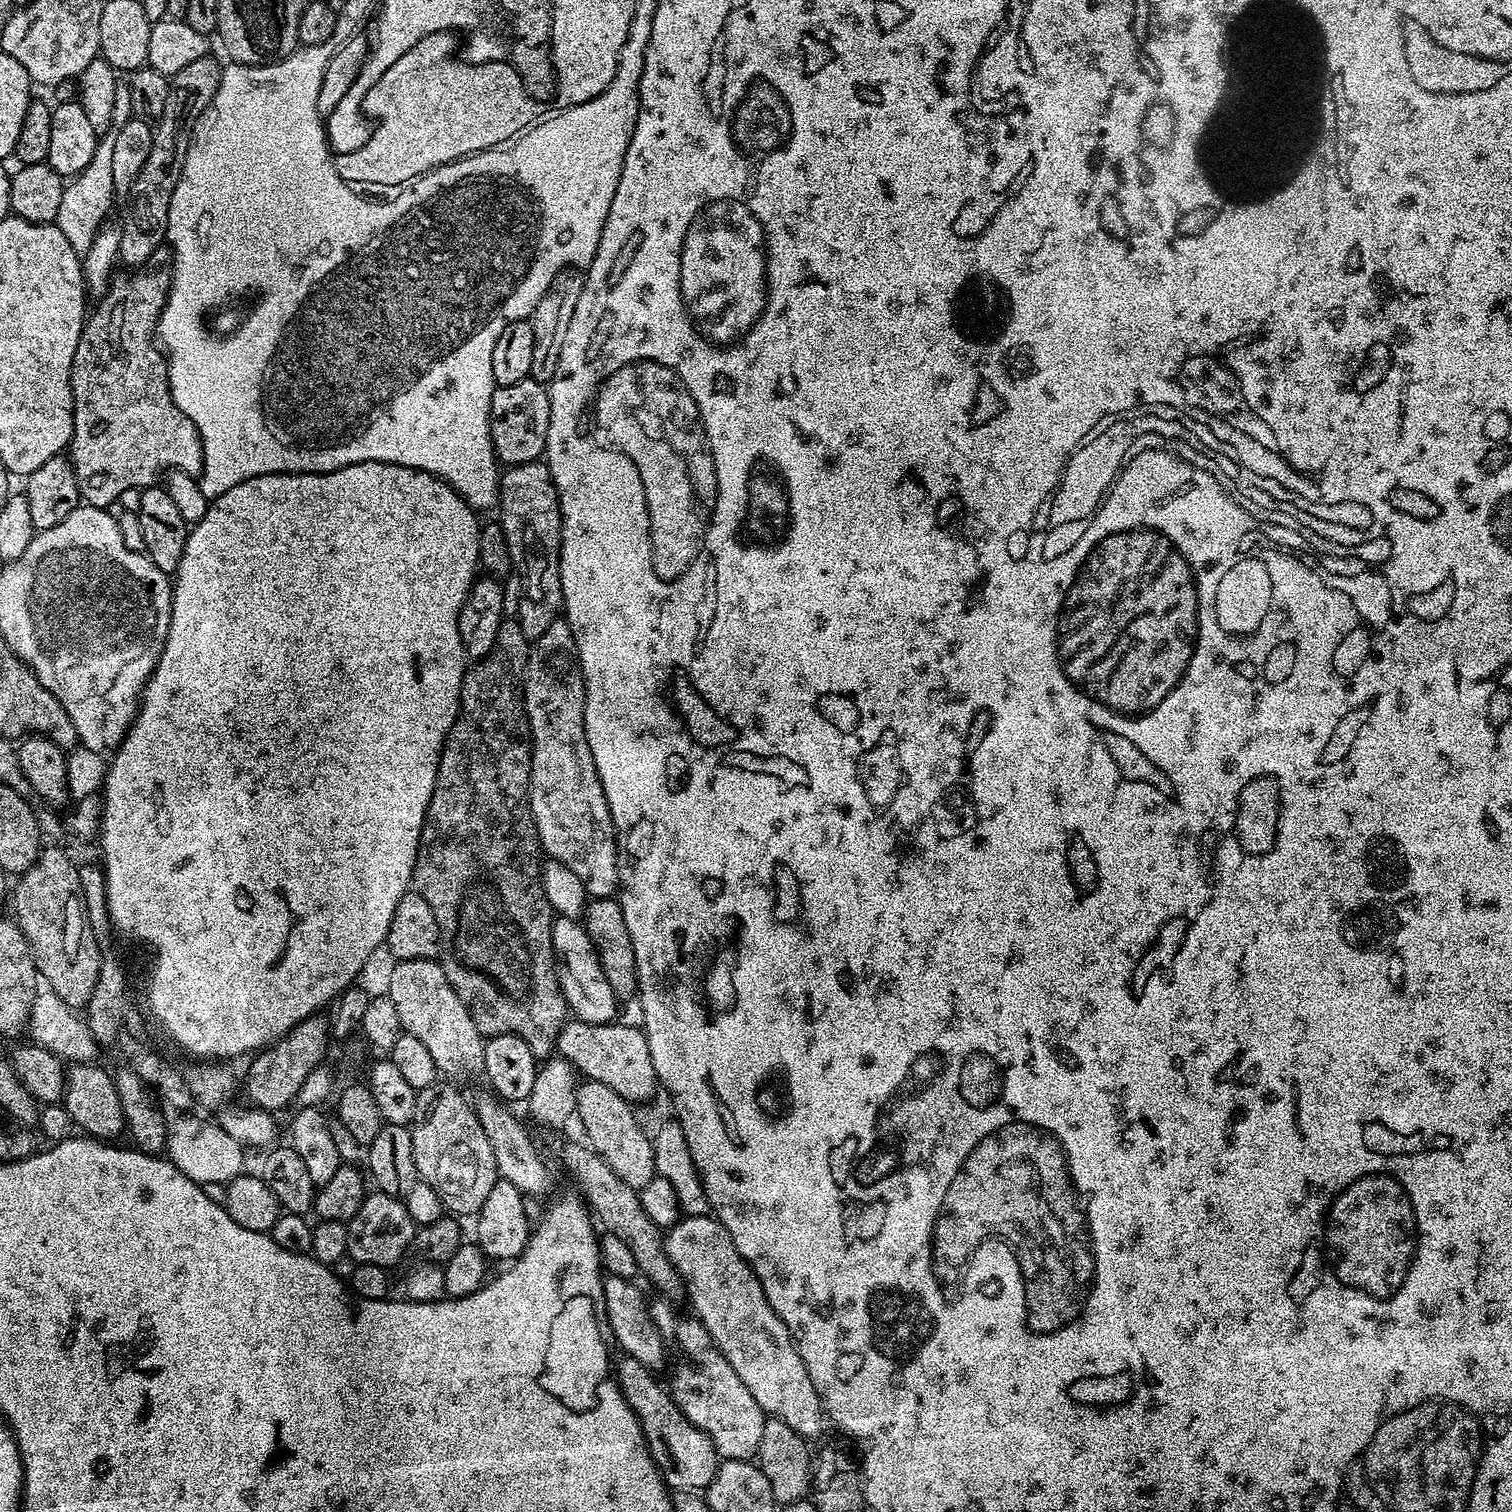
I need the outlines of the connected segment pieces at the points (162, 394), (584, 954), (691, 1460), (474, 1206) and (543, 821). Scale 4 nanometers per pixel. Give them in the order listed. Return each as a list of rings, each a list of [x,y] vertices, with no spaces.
[[[140,270],[135,273],[136,277],[132,276],[120,276],[117,275],[115,279],[111,281],[109,290],[105,296],[99,297],[96,309],[91,309],[90,315],[84,321],[84,329],[82,334],[78,338],[78,350],[74,350],[74,362],[72,363],[72,413],[74,414],[74,426],[72,427],[72,443],[70,445],[70,459],[72,462],[72,469],[74,474],[78,478],[78,490],[80,491],[80,499],[89,508],[107,508],[111,509],[113,505],[117,503],[119,496],[125,493],[126,490],[134,490],[139,488],[141,490],[153,487],[167,473],[173,468],[182,470],[186,474],[191,476],[199,477],[200,472],[204,469],[204,451],[202,450],[202,442],[200,441],[200,435],[198,430],[194,426],[194,422],[190,422],[190,418],[186,418],[186,414],[182,414],[182,410],[178,410],[178,406],[174,402],[174,398],[170,394],[170,386],[168,385],[168,361],[166,359],[165,353],[162,351],[161,345],[158,343],[158,325],[160,322],[160,312],[164,308],[164,303],[168,297],[168,285],[170,283],[170,276],[167,271],[164,272],[144,272],[148,270]]]
[[[556,916],[552,922],[552,945],[569,1013],[587,1024],[613,1023],[617,1019],[618,1001],[614,990],[610,990],[610,982],[606,982],[598,950],[594,942],[590,942],[590,934],[584,929],[583,923],[565,916]]]
[[[624,1356],[621,1364],[617,1363],[614,1368],[616,1382],[619,1384],[630,1410],[640,1423],[640,1429],[644,1440],[648,1443],[648,1449],[652,1460],[659,1470],[669,1489],[678,1492],[694,1492],[707,1490],[714,1478],[718,1467],[716,1448],[710,1442],[710,1438],[676,1404],[671,1391],[664,1388],[655,1380],[653,1369],[642,1366],[633,1356]]]
[[[437,1082],[431,1084],[430,1087],[421,1088],[417,1091],[414,1118],[412,1119],[409,1132],[411,1134],[411,1146],[414,1148],[414,1164],[416,1168],[417,1177],[425,1180],[428,1185],[433,1186],[439,1198],[442,1199],[445,1209],[454,1216],[465,1218],[473,1217],[480,1212],[483,1202],[486,1202],[487,1195],[493,1190],[494,1182],[499,1179],[499,1172],[497,1170],[497,1163],[494,1160],[494,1150],[491,1149],[490,1140],[486,1136],[486,1132],[482,1130],[481,1123],[478,1122],[475,1107],[466,1100],[465,1096],[457,1089],[457,1085],[450,1082]]]
[[[557,618],[541,637],[531,641],[528,668],[524,672],[524,713],[528,716],[528,730],[532,734],[532,777],[528,783],[528,798],[532,802],[532,817],[540,847],[551,859],[562,862],[564,868],[574,870],[574,874],[582,878],[589,897],[615,897],[622,867],[621,861],[616,861],[616,827],[610,814],[610,802],[606,802],[602,778],[598,778],[598,766],[594,766],[594,754],[590,754],[590,742],[586,742],[584,675],[567,619]]]

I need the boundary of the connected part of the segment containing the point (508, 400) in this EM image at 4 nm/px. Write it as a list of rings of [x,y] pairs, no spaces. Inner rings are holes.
[[[531,378],[514,382],[514,386],[497,388],[490,402],[490,434],[496,459],[504,466],[539,461],[548,446],[550,398],[547,387]]]

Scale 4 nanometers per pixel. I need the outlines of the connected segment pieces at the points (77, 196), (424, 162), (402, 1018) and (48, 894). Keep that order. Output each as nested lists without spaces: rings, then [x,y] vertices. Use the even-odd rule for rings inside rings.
[[[109,130],[103,133],[96,143],[94,157],[85,166],[83,171],[73,177],[63,190],[61,205],[58,206],[58,214],[54,221],[57,228],[62,230],[70,246],[74,246],[77,254],[88,252],[93,238],[103,225],[103,218],[107,214],[114,196],[116,181],[113,178],[112,155],[116,141],[115,131]]]
[[[451,31],[422,38],[394,66],[390,66],[366,94],[363,107],[369,113],[372,111],[380,121],[374,124],[364,146],[335,157],[336,169],[343,180],[353,186],[364,186],[367,180],[404,186],[431,168],[460,160],[463,156],[473,156],[475,152],[487,152],[490,148],[507,145],[529,127],[532,99],[511,63],[469,64],[460,58],[451,60],[452,51],[458,48],[455,39],[457,37]]]
[[[402,960],[391,965],[392,973],[388,976],[388,988],[386,995],[390,1002],[394,1002],[394,1007],[398,1010],[398,1022],[401,1029],[407,1035],[418,1038],[418,1042],[426,1045],[426,1050],[430,1050],[430,1058],[434,1058],[437,1073],[446,1075],[453,1081],[460,1082],[463,1076],[479,1077],[484,1071],[484,1042],[485,1037],[478,1030],[470,1010],[458,998],[454,986],[450,986],[448,974],[444,971],[443,963],[431,960]]]
[[[60,846],[41,847],[40,856],[34,862],[34,866],[22,873],[17,879],[20,881],[14,884],[14,895],[11,897],[12,904],[16,907],[14,919],[20,925],[22,934],[26,934],[26,942],[30,942],[30,950],[36,960],[39,975],[48,979],[47,987],[50,991],[58,994],[58,998],[62,998],[62,1002],[66,1002],[73,1010],[83,1009],[94,994],[100,964],[98,942],[94,940],[90,922],[87,921],[86,902],[83,898],[82,883],[79,882],[77,865],[77,861],[72,861]]]

